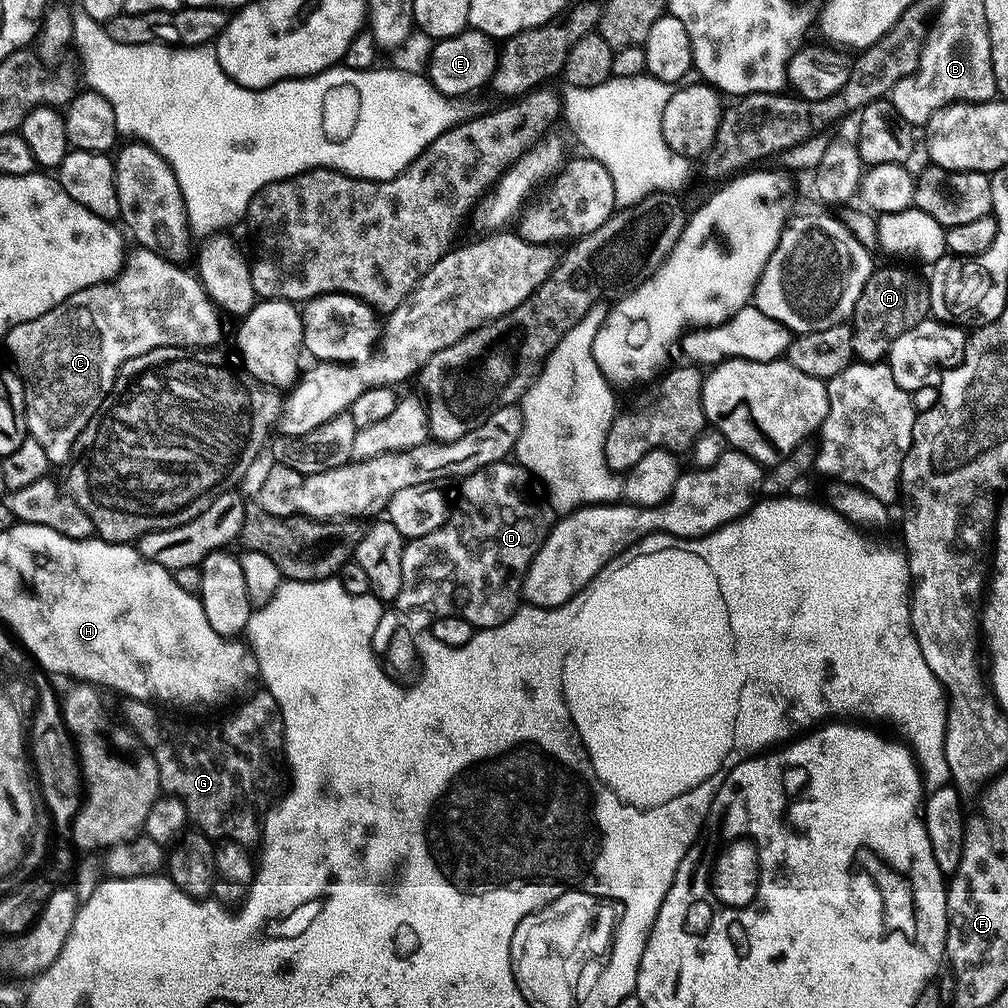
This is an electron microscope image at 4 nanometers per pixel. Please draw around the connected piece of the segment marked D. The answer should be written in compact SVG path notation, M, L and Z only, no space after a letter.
M501 462L479 468L477 472L471 472L469 476L463 477L459 481L458 487L460 487L460 501L457 504L455 501L454 507L449 511L448 521L438 530L434 530L417 540L410 540L405 543L404 553L402 554L402 590L398 594L396 601L394 601L394 608L395 611L401 614L407 614L407 612L432 612L431 614L461 616L466 618L466 622L472 624L473 629L493 628L506 622L516 613L516 609L522 600L524 574L527 572L534 554L538 554L542 542L546 542L546 538L552 532L554 511L548 503L545 493L534 483L534 477L521 464L515 462Z

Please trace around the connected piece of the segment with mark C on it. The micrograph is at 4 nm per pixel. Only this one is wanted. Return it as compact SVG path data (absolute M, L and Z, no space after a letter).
M136 246L133 249L127 253L124 267L112 280L70 294L70 298L54 306L54 310L46 310L46 314L14 326L2 337L2 344L12 355L11 363L24 382L28 436L46 450L49 465L64 466L71 461L77 438L105 407L121 366L130 358L138 358L155 348L212 350L219 345L216 343L220 340L221 313L199 279L191 271L188 273L187 267L173 264L148 248Z

